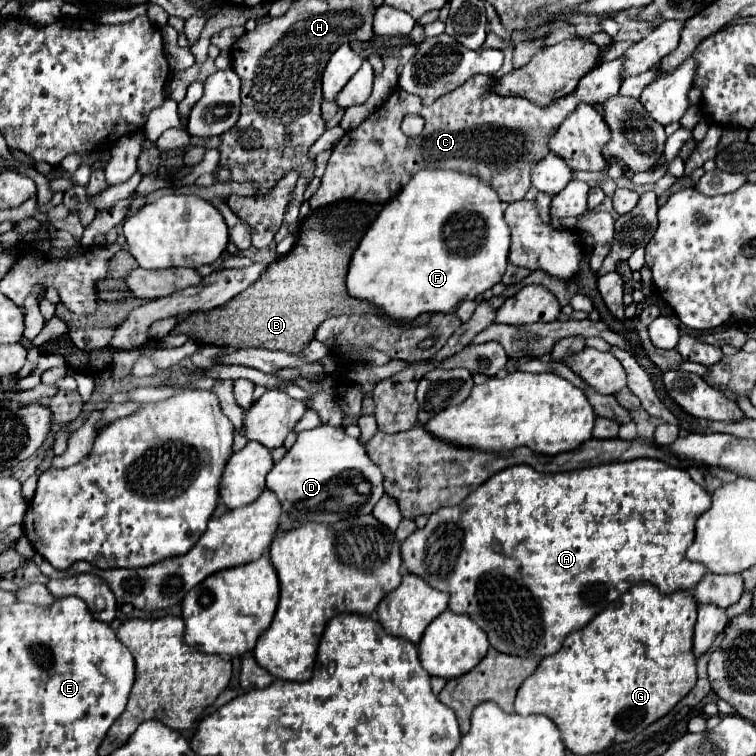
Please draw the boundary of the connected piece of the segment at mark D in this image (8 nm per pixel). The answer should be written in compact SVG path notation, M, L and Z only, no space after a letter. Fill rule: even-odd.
M326 424L298 434L294 446L268 472L266 488L278 496L282 506L278 518L280 532L300 528L304 522L334 524L344 518L370 514L384 496L382 472L368 458L360 440L350 438L344 428Z

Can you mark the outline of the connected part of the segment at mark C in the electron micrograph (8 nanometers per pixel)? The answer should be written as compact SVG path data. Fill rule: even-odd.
M622 58L602 62L578 82L574 92L542 108L526 98L498 96L492 90L492 76L472 76L472 80L430 106L424 106L418 96L398 88L372 116L368 116L358 128L348 130L334 146L322 184L310 198L310 208L320 208L344 198L386 204L404 188L416 170L424 168L468 172L492 186L502 202L524 200L532 186L530 172L534 164L550 152L548 138L558 132L560 124L576 110L578 104L596 106L616 96L622 82L620 72ZM412 112L426 120L422 134L414 138L400 130L402 118Z

